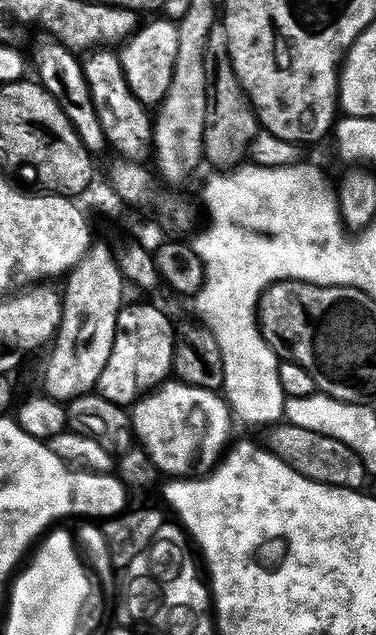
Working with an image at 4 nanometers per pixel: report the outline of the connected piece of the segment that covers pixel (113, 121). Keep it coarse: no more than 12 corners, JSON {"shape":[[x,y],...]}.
{"shape":[[111,50],[82,61],[101,130],[124,160],[146,161],[155,125]]}

